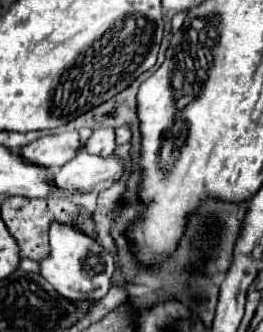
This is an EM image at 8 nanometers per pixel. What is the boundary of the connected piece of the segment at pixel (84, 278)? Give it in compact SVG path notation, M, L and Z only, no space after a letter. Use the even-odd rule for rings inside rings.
M53 223L49 231L51 241L51 253L45 257L41 265L41 275L57 289L61 297L67 297L73 301L73 305L79 305L79 301L99 301L107 295L111 287L111 275L113 275L113 257L91 237L83 235L71 225L59 225Z

